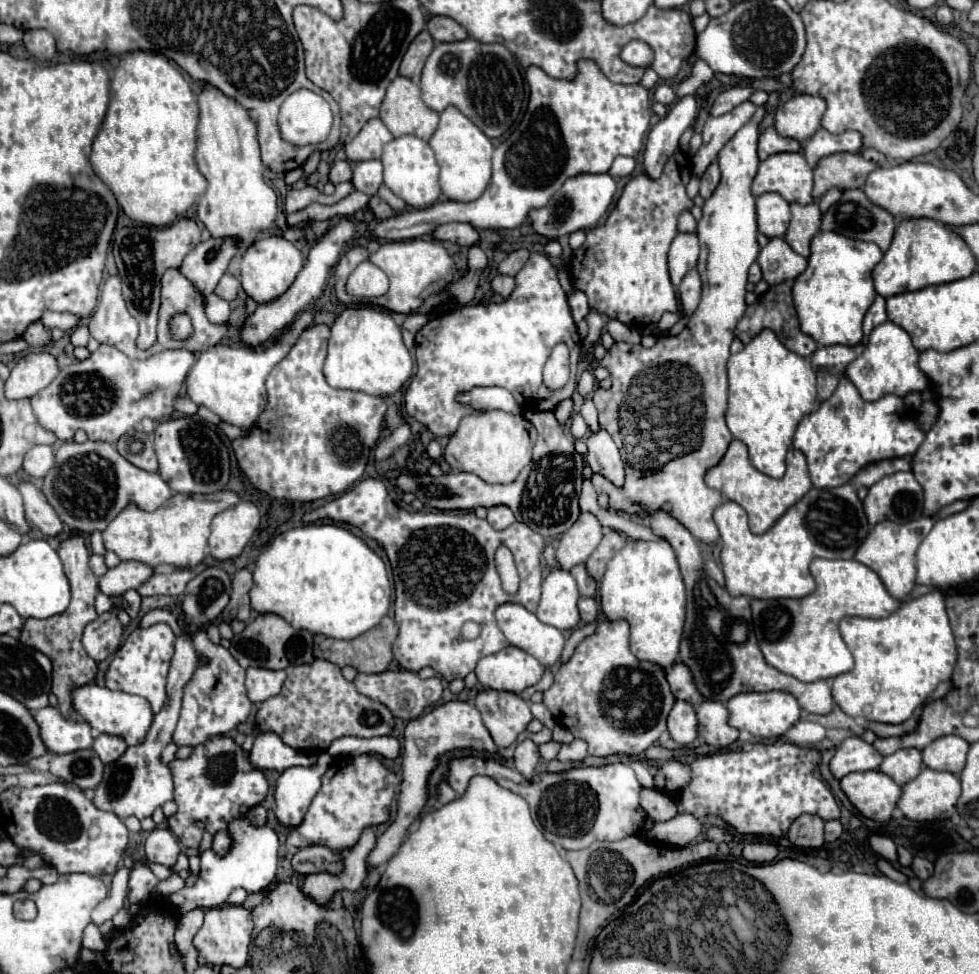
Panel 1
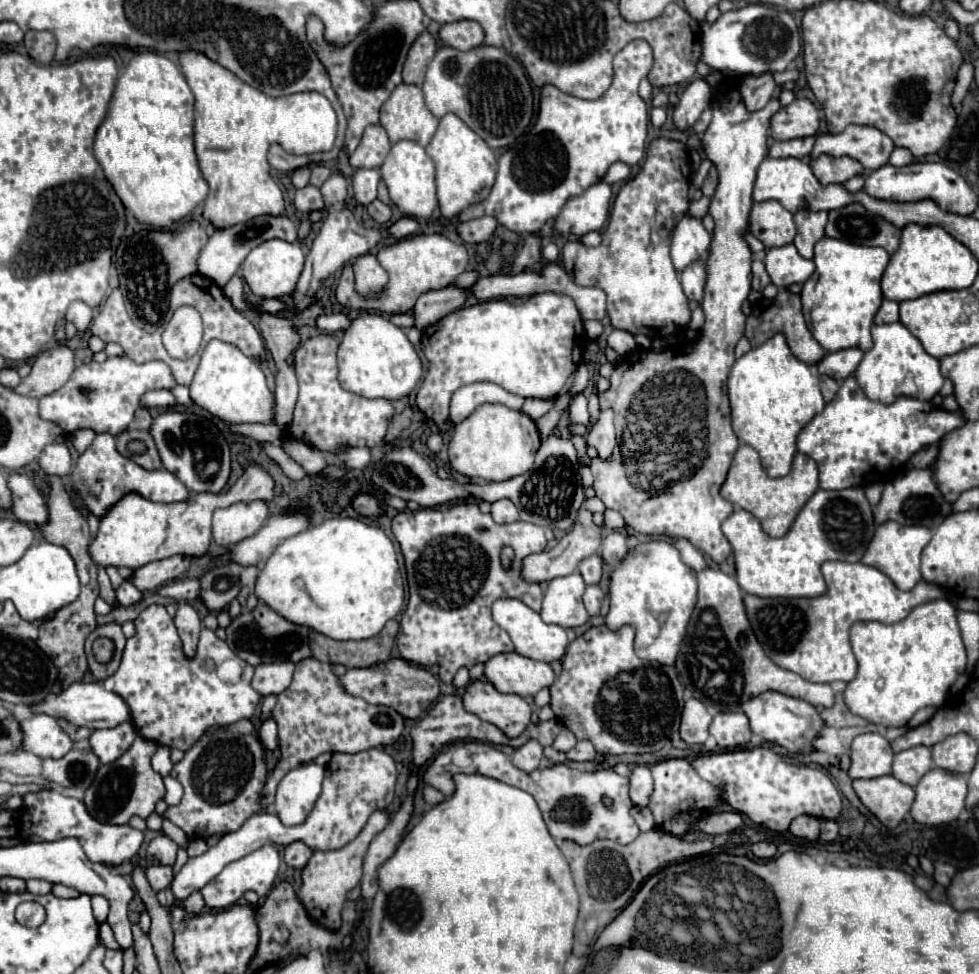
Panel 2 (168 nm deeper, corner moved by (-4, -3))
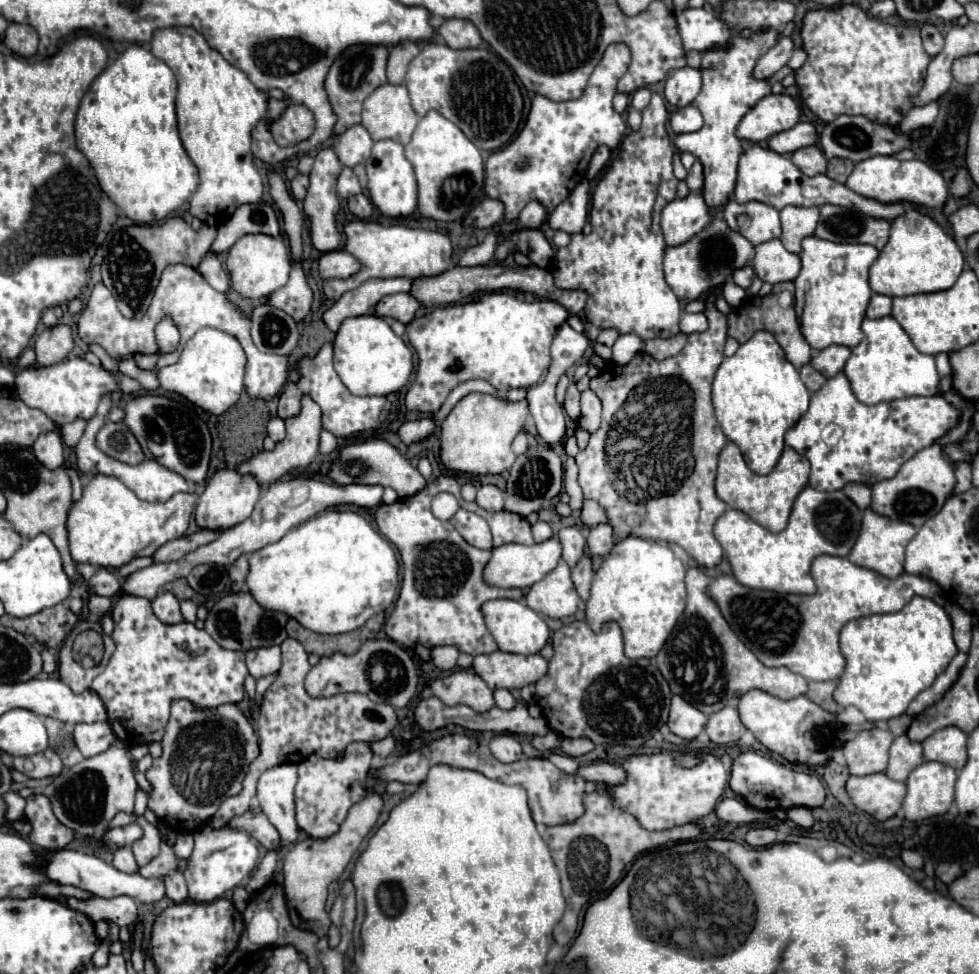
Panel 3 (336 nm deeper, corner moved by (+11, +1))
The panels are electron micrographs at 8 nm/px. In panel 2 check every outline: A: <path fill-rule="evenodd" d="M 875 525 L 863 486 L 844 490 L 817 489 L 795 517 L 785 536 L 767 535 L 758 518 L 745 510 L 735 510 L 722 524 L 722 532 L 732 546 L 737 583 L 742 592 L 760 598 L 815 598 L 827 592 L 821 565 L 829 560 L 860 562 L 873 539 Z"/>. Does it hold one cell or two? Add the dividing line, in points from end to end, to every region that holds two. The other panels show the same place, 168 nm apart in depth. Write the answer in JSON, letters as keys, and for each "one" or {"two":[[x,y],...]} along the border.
{"A":"one"}

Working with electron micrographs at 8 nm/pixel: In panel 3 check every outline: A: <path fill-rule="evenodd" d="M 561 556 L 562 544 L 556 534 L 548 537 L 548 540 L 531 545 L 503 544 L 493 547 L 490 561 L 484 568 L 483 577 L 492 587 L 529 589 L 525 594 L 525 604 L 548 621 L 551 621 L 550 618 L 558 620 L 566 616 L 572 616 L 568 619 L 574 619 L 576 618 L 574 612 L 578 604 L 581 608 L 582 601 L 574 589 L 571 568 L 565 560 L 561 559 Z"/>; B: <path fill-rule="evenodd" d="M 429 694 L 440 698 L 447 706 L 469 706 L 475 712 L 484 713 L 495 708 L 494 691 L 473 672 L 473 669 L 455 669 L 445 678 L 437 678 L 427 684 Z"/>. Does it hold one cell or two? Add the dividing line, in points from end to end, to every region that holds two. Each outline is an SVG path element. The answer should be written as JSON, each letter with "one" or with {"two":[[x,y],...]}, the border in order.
{"A":{"two":[[560,558],[550,571],[528,588]]},"B":"one"}

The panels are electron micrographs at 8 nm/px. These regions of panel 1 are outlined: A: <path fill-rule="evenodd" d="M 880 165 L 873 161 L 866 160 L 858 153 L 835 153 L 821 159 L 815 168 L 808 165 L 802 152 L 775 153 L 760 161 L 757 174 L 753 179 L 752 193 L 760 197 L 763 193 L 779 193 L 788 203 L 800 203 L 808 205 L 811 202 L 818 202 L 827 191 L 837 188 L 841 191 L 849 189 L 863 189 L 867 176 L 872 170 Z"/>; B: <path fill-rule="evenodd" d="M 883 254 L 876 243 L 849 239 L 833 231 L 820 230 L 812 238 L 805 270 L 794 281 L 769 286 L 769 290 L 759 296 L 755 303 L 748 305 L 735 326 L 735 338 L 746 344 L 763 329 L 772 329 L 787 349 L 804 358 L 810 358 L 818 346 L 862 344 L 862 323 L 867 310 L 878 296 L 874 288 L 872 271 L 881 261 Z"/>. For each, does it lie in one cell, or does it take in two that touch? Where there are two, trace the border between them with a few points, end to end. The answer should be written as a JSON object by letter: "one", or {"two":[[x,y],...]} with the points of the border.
{"A":{"two":[[813,168],[811,195],[814,201]]},"B":{"two":[[793,281],[791,298],[799,327],[816,342],[817,346]]}}

